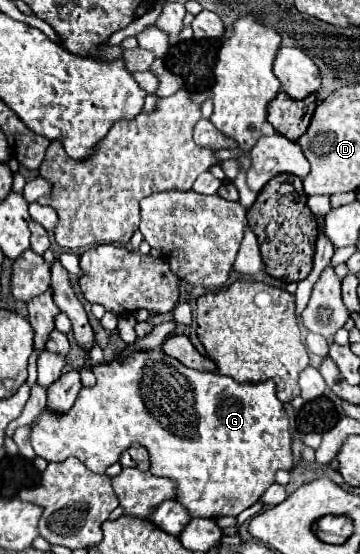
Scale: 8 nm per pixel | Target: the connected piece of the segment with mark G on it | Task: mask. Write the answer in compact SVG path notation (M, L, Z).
M135 351L127 355L125 359L115 359L111 363L103 363L99 367L93 367L93 373L97 377L95 387L91 389L81 389L75 405L71 407L69 413L63 415L53 415L51 411L43 409L41 415L33 421L33 431L31 431L31 445L39 457L45 461L63 461L67 457L77 457L85 467L89 467L95 473L105 473L105 469L113 463L117 463L119 455L129 449L133 443L141 443L149 455L151 455L151 473L157 477L167 477L179 485L179 503L189 511L191 517L209 517L209 519L219 519L225 515L237 517L243 509L251 507L261 499L261 495L267 491L269 485L275 483L275 473L279 469L291 471L293 467L293 455L291 455L291 433L289 433L289 419L283 409L283 403L275 397L275 383L273 381L263 381L263 383L239 383L233 381L231 377L225 377L221 373L205 373L205 371L195 371L187 369L181 365L177 359L167 357L163 351Z

